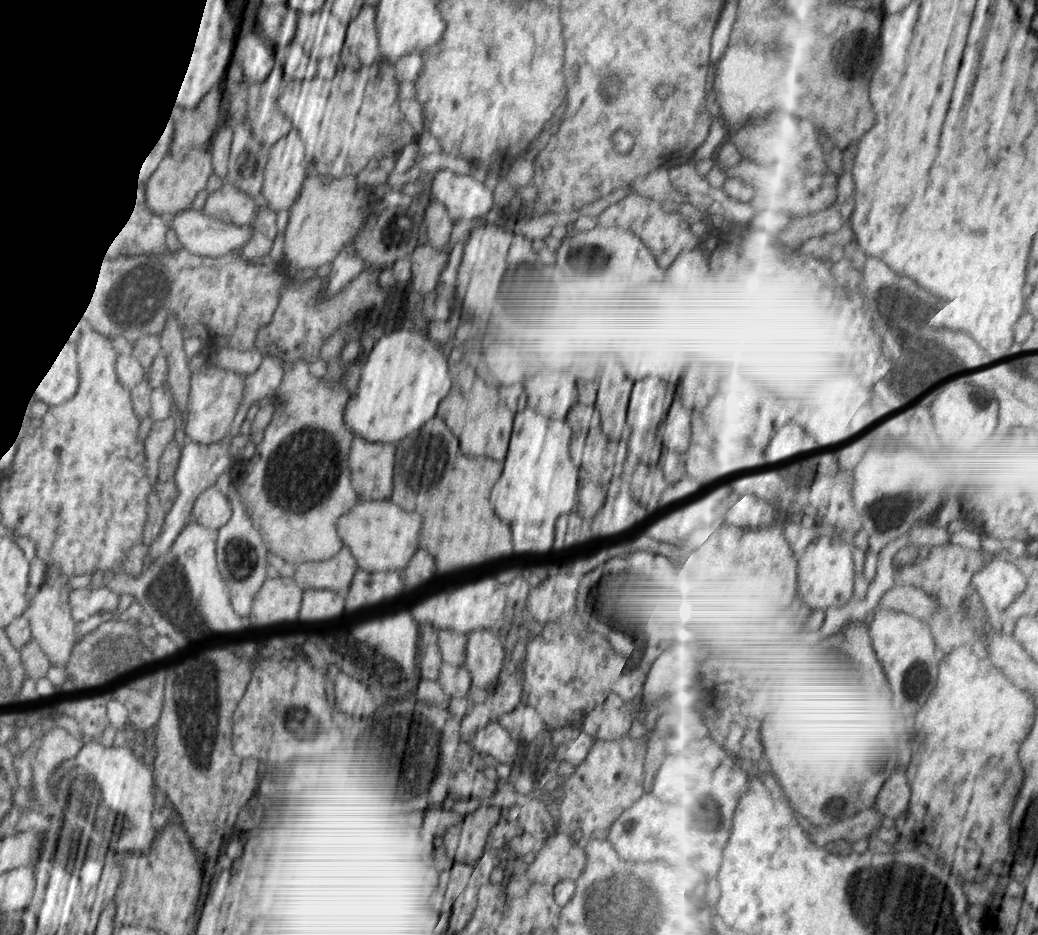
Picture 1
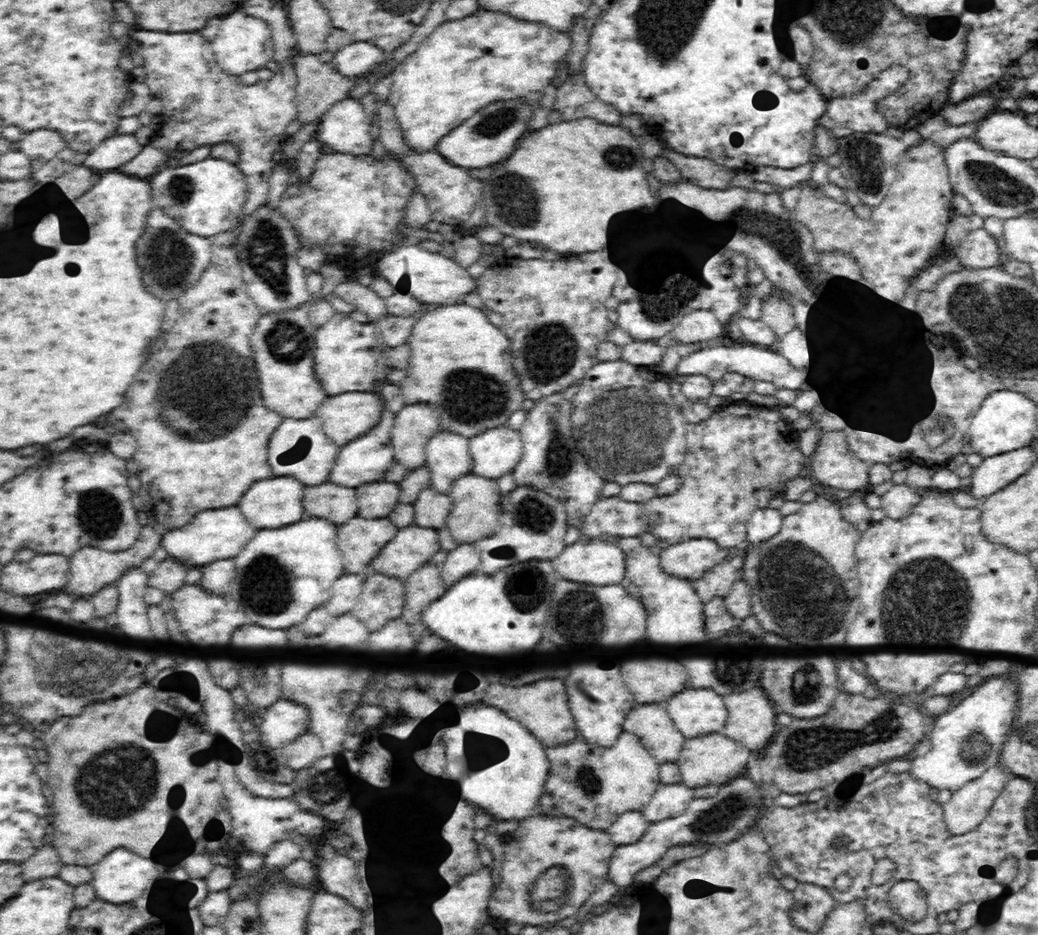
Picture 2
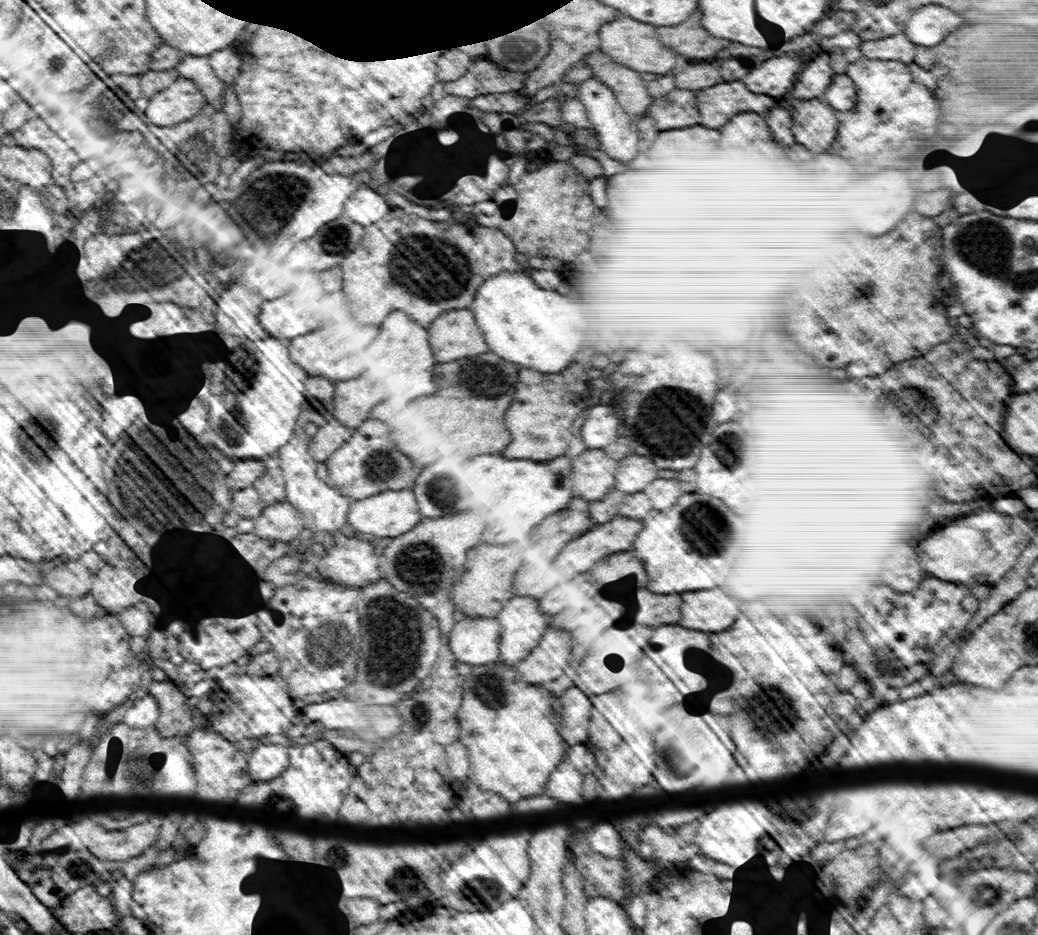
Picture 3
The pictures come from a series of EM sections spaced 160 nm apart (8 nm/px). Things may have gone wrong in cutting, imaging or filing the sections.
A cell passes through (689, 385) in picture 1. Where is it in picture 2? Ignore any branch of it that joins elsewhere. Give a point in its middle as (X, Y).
(337, 503)

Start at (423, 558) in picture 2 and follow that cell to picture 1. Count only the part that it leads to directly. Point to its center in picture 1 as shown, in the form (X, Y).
(613, 389)

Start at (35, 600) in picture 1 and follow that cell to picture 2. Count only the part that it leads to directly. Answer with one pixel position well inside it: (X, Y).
(841, 929)

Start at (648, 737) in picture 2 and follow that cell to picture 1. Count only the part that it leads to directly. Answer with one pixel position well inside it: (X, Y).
(337, 575)

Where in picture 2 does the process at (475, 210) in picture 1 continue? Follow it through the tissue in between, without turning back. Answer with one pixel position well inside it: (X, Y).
(283, 722)

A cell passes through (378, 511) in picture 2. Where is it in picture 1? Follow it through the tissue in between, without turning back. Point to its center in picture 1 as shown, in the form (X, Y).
(675, 435)

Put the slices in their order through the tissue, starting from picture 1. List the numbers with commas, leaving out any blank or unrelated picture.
1, 3, 2

